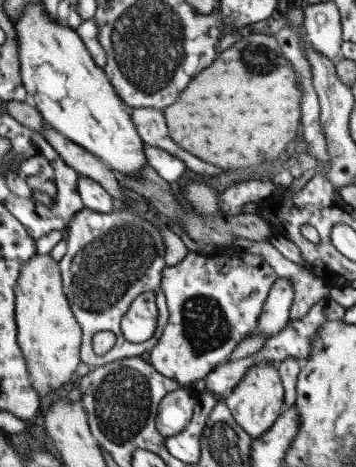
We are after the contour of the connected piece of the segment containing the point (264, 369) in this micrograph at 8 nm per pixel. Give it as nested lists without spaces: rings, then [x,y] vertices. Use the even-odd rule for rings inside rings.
[[[253,363],[239,379],[239,383],[224,395],[225,404],[235,423],[251,437],[258,439],[278,418],[284,406],[284,391],[275,367],[275,363]]]

